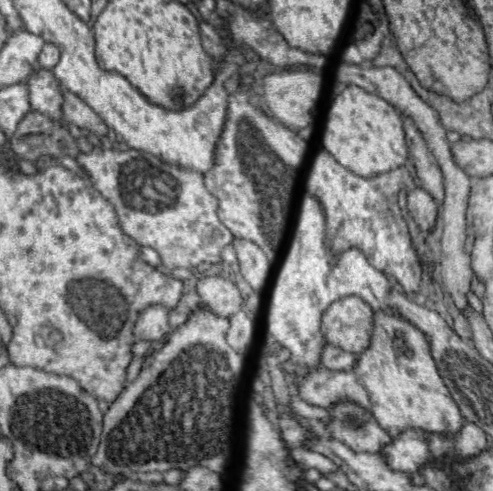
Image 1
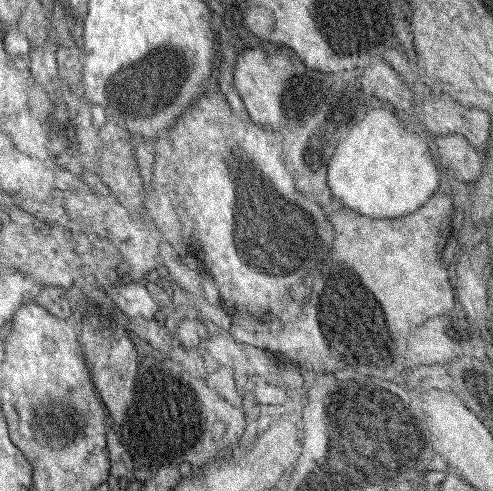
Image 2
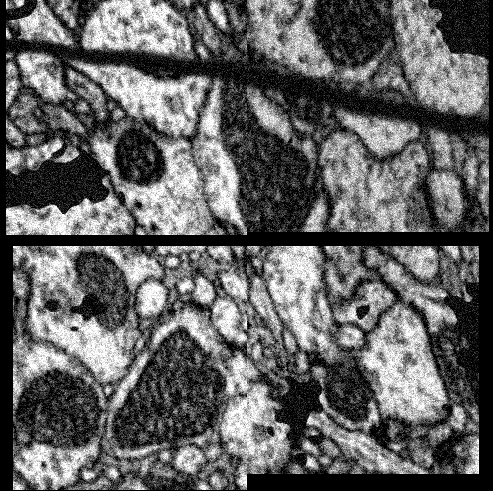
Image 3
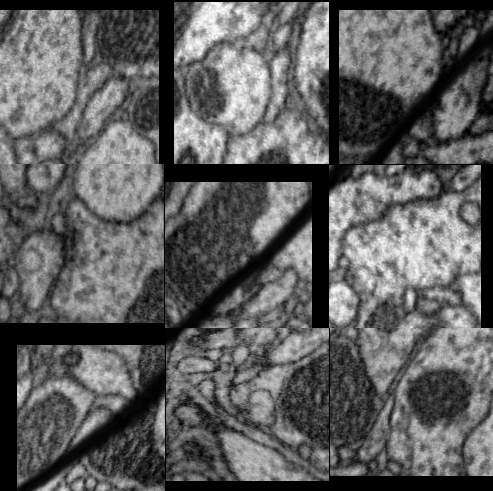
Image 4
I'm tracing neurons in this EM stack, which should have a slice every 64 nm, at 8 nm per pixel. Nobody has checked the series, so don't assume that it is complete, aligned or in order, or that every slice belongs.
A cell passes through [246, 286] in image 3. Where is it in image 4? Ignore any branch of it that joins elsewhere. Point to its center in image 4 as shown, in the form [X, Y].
[269, 297]

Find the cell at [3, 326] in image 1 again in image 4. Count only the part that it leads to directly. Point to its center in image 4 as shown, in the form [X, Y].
[441, 395]

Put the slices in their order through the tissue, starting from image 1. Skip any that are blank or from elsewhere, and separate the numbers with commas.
1, 3, 4, 2

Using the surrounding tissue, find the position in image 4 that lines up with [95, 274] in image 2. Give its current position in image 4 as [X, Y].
[379, 272]

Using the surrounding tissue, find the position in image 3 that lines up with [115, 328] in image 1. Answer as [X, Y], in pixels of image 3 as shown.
[117, 304]

